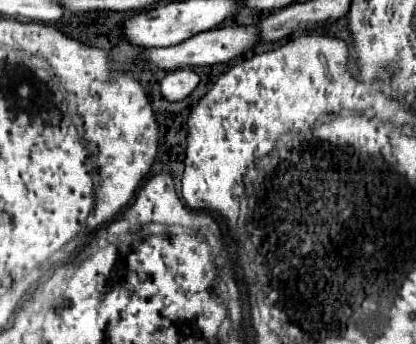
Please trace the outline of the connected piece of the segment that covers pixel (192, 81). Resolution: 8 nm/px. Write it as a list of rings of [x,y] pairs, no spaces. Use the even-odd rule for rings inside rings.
[[[181,68],[181,70],[169,72],[161,80],[161,96],[169,102],[179,102],[187,98],[197,84],[199,84],[199,76],[189,68]]]

